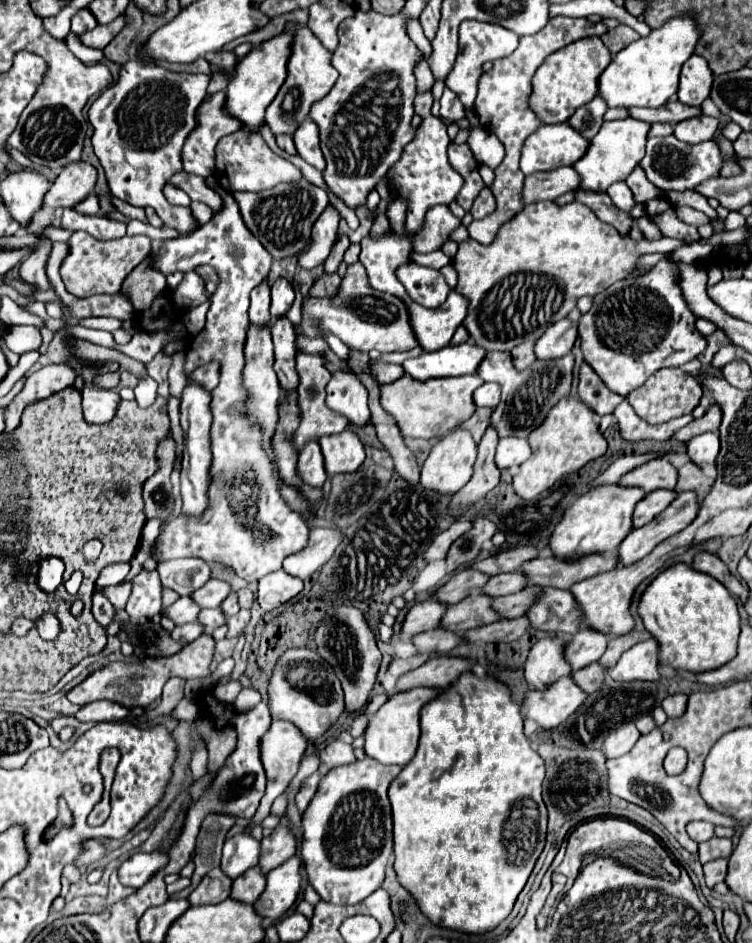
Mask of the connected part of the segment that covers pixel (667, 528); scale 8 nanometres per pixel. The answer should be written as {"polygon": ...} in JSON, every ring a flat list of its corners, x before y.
{"polygon":[[680,493,658,519,626,535,626,539,618,547,618,567,634,565,642,557,646,557,658,543,688,527,694,521,698,507,700,505,696,493]]}

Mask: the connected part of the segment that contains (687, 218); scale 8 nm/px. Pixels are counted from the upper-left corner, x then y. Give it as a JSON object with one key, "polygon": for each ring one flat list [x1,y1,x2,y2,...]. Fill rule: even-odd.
{"polygon":[[676,207,676,215,678,215,684,223,694,225,694,227,704,225,704,223,710,223,708,215,704,215,702,211,696,211,696,209,692,209,692,207]]}

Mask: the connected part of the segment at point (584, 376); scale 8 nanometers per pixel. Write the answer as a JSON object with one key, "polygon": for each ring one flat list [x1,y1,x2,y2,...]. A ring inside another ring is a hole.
{"polygon":[[582,363,580,367,580,385,578,385,578,393,580,399,588,405,592,405,592,409,602,417,612,413,622,401,624,397,612,393,604,381,594,373,594,369,588,363]]}

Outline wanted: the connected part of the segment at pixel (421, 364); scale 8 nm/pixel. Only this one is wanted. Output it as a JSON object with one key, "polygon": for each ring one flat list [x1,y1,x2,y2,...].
{"polygon":[[460,343,446,345,436,353,422,353,414,359,406,359,402,363,406,375,426,381,432,377,462,377,476,373,480,361,484,359,484,349,476,343]]}

